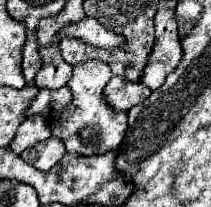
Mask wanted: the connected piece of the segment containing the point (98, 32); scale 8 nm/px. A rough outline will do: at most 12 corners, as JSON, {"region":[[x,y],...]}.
{"region":[[84,18],[64,28],[64,36],[80,38],[96,48],[124,46],[98,20]]}

